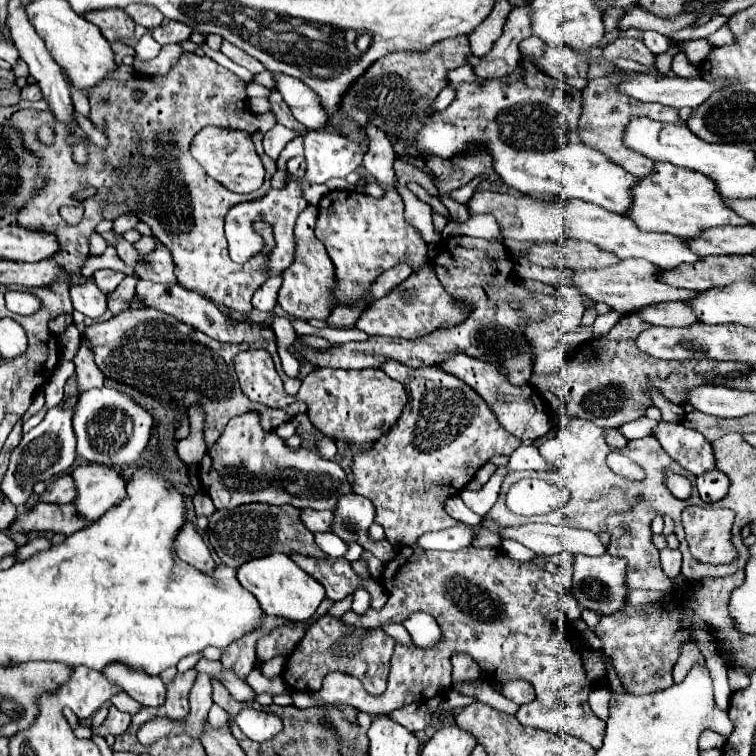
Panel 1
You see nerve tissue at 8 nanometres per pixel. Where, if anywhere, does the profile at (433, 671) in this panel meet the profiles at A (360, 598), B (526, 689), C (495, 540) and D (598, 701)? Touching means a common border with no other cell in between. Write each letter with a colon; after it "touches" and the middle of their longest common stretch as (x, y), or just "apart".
A: touches (359, 613)
B: touches (523, 680)
C: touches (485, 548)
D: touches (591, 707)

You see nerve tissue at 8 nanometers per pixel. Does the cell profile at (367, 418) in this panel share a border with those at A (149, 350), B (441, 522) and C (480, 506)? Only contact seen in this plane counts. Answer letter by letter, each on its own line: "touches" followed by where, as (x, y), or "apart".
A: touches (304, 404)
B: touches (401, 411)
C: apart

